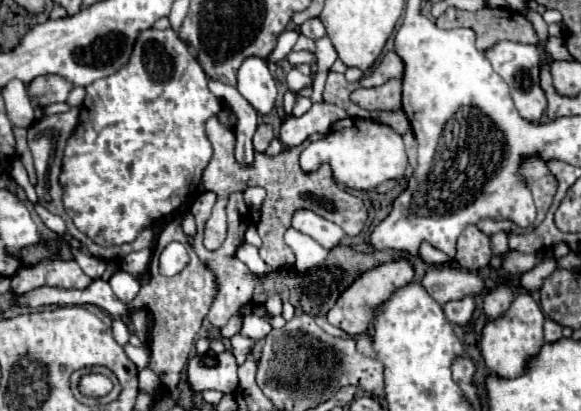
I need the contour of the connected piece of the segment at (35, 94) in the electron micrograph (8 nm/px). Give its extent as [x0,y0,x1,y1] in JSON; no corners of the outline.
[28,76,74,106]

